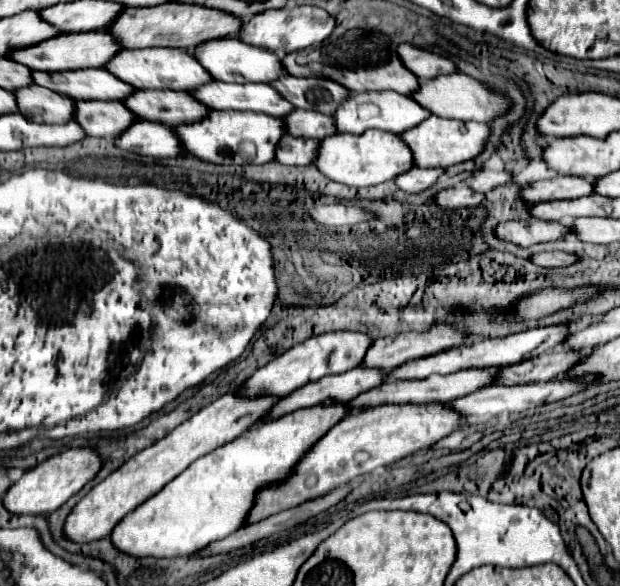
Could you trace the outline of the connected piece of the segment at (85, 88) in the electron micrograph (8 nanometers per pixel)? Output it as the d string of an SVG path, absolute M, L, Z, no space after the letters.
M84 68L72 72L32 72L38 86L68 94L76 100L124 100L136 92L128 82L120 82L106 68Z

